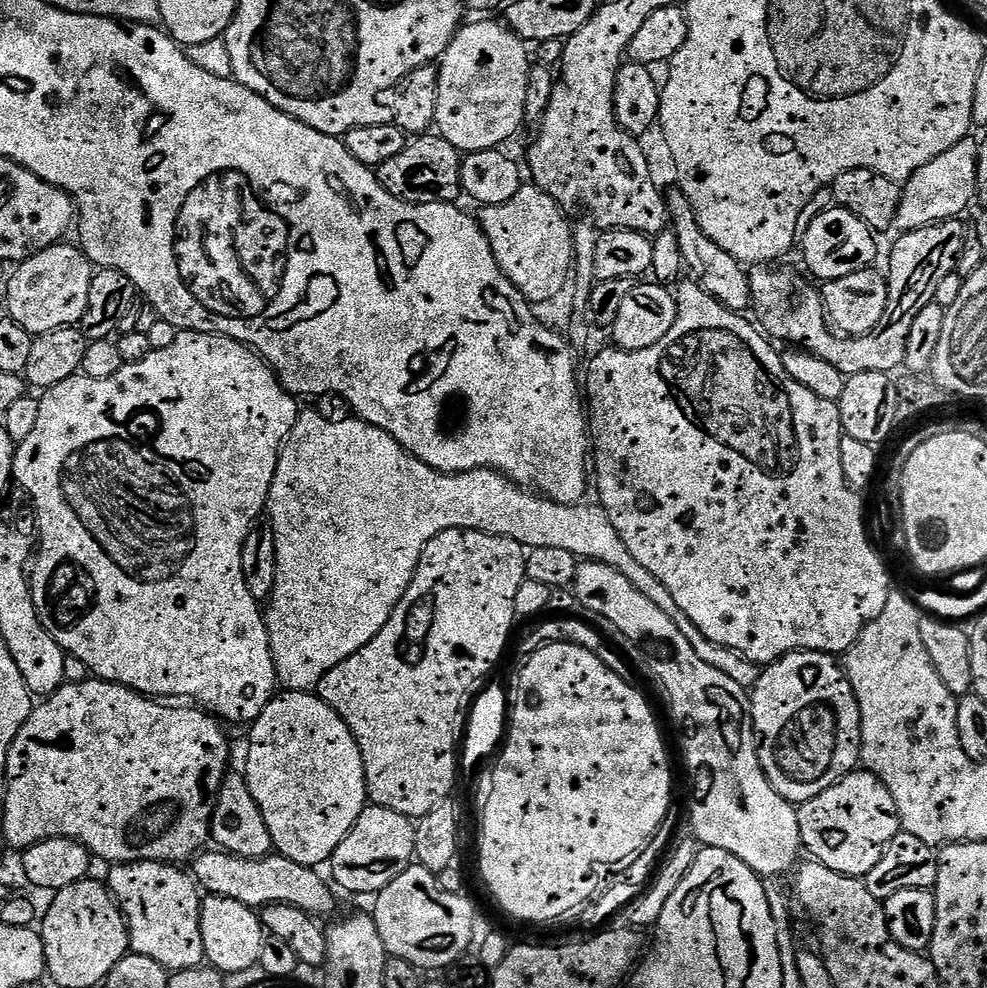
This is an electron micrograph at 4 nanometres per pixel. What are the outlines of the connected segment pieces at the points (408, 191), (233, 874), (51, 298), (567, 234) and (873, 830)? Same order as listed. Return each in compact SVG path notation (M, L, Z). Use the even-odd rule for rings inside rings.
M425 134L409 139L408 145L399 154L394 154L394 158L382 162L382 166L375 169L375 173L378 182L387 192L394 194L394 198L405 200L407 204L450 204L459 201L462 196L461 159L462 153L454 146L450 146L450 142L446 142L443 136Z
M223 850L208 851L201 851L191 865L193 868L190 868L197 885L205 893L242 902L253 910L267 908L269 904L292 904L298 910L317 918L324 918L327 912L336 908L337 893L327 879L324 881L319 876L316 868L304 868L298 862L290 862L290 858L279 854L269 854L262 860L251 860L231 856Z
M68 242L55 244L44 252L23 261L16 273L11 273L12 281L8 284L8 312L24 329L33 334L71 328L79 325L86 314L87 302L90 301L90 286L94 275L94 265L79 247L71 248Z
M525 183L510 198L498 206L479 209L478 219L483 228L500 269L514 282L514 286L533 305L552 300L564 287L569 287L570 273L574 268L572 255L573 225L568 224L565 209L550 194L535 184Z
M853 770L818 798L810 798L798 808L800 843L813 860L838 870L838 874L867 878L882 862L882 854L902 830L894 794L874 773Z

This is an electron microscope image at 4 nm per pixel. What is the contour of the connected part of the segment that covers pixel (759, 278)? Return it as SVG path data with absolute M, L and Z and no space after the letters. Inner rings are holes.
M959 219L947 220L897 235L896 245L892 248L888 305L878 327L865 336L849 338L835 331L824 310L821 289L811 279L803 280L798 273L780 268L784 266L760 266L751 273L755 319L773 341L785 340L788 346L799 346L811 356L830 362L830 366L834 366L834 370L841 372L845 378L863 372L895 373L895 368L899 369L906 358L910 330L918 314L935 301L942 278L957 271L956 263L964 252L964 228L960 223Z

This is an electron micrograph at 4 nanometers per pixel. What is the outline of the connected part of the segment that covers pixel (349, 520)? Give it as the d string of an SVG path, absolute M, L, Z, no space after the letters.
M301 411L297 415L294 430L288 435L288 439L285 440L284 446L280 450L280 461L274 474L274 482L270 486L266 516L274 530L278 574L274 582L274 590L266 604L266 619L268 621L270 650L276 667L276 679L285 689L294 692L312 692L319 689L326 673L334 670L334 666L346 662L346 658L358 654L358 650L362 650L362 646L369 644L382 630L382 626L386 626L386 622L390 622L398 602L402 602L402 598L411 586L414 574L418 570L418 562L422 558L424 547L434 538L438 538L438 534L451 528L465 528L475 532L485 532L491 536L505 536L511 540L517 540L528 550L542 546L551 546L553 550L570 550L570 554L574 554L581 561L599 562L618 570L638 590L642 590L642 594L646 594L646 598L650 598L650 602L654 602L654 606L658 606L662 610L662 614L669 616L678 626L678 630L682 630L682 634L686 634L686 642L690 642L690 646L694 646L694 650L698 653L698 658L702 658L702 662L710 662L710 666L714 666L714 670L722 670L722 674L726 674L726 678L734 678L734 682L738 682L738 686L750 690L756 685L761 669L750 663L742 654L738 654L726 646L718 646L714 642L710 642L710 638L706 638L706 634L702 634L702 630L698 630L698 626L694 626L694 622L690 622L690 618L686 618L686 614L682 614L682 606L678 606L678 602L674 602L670 590L666 590L666 586L662 586L662 582L658 582L658 578L654 578L654 574L650 574L650 570L646 570L646 566L642 566L642 562L638 562L634 558L634 554L630 554L626 542L622 542L618 530L614 530L614 522L610 522L610 518L604 513L603 508L599 506L591 508L588 502L559 504L553 500L547 500L545 496L521 488L520 485L515 484L500 472L495 472L493 468L479 468L473 472L454 472L451 474L440 472L437 468L426 466L426 462L422 462L416 456L411 456L393 436L386 434L386 430L368 424L359 418L351 419L327 420L320 412Z

